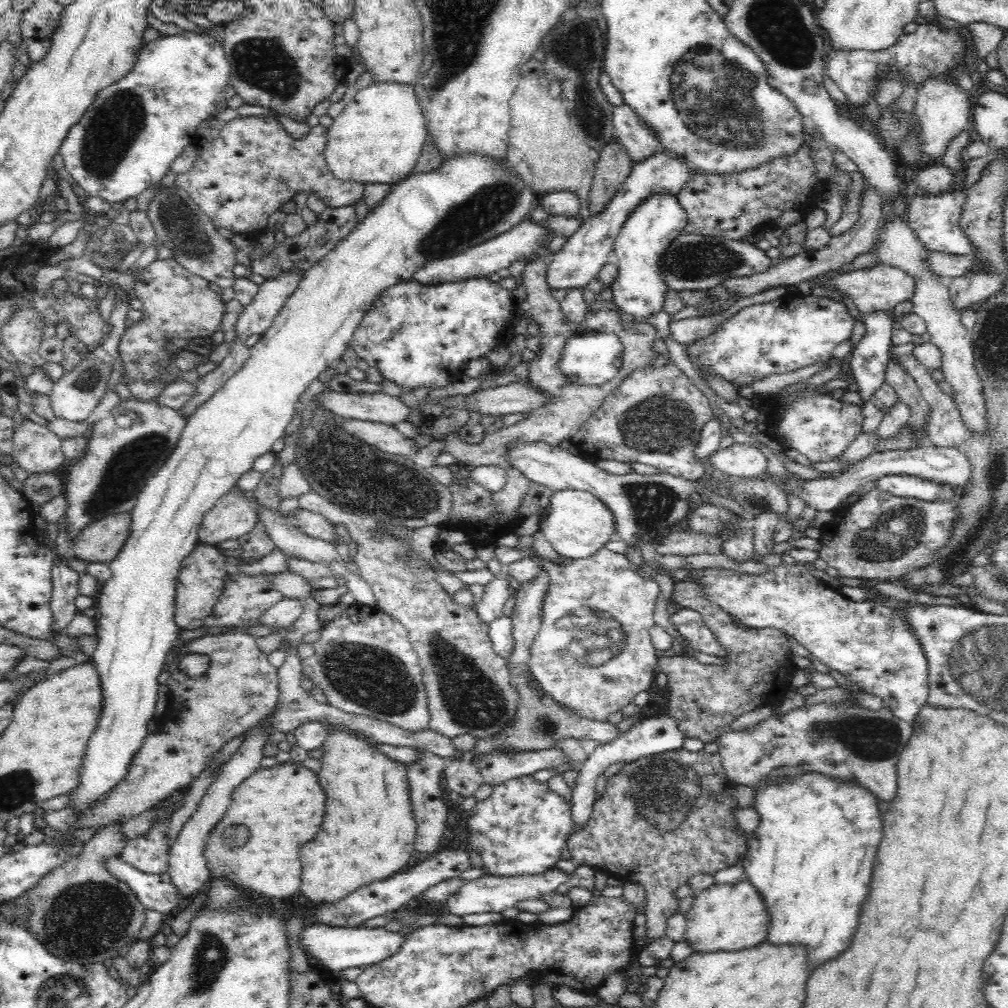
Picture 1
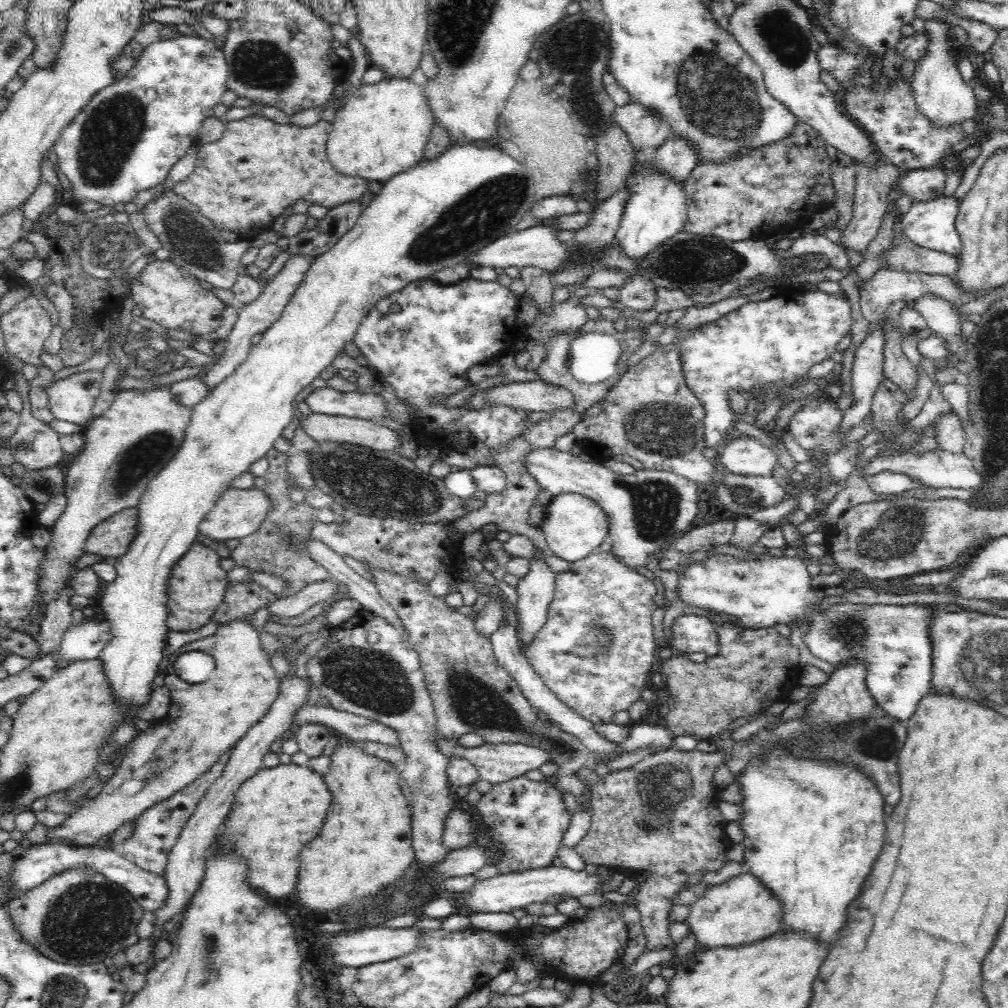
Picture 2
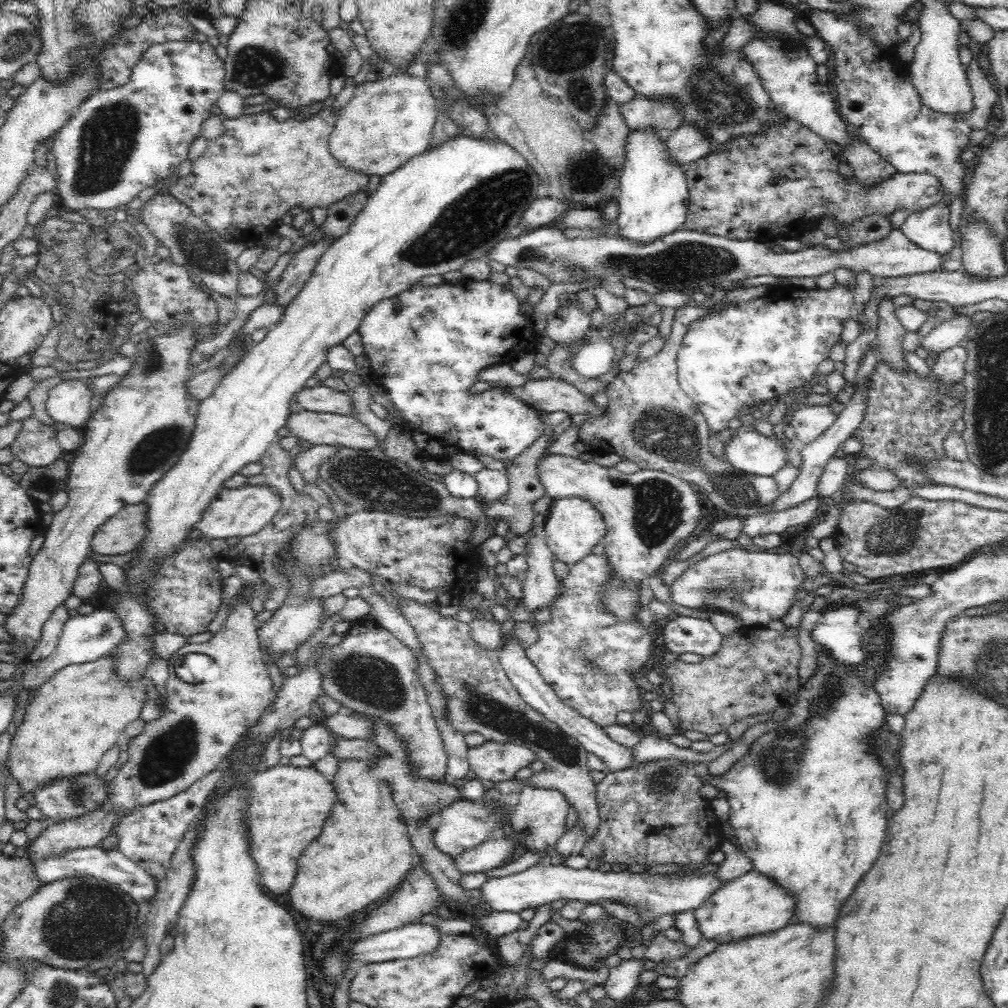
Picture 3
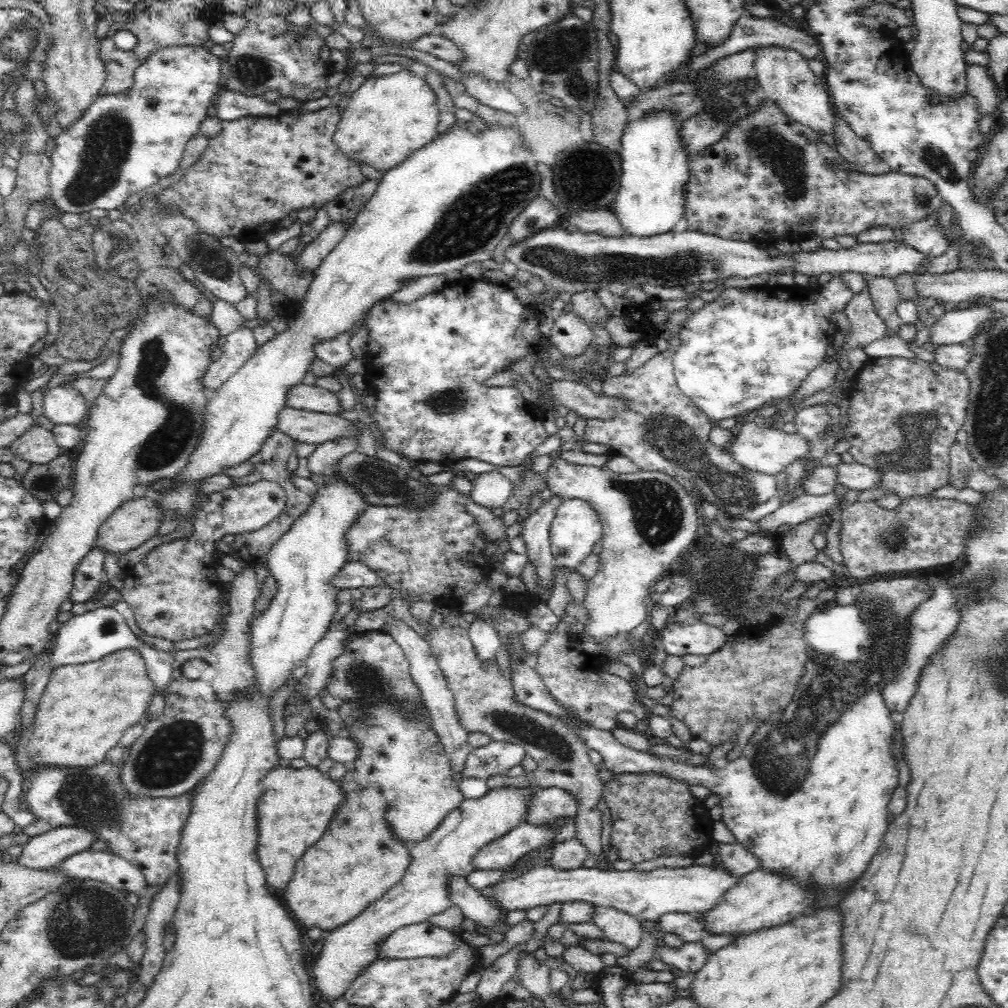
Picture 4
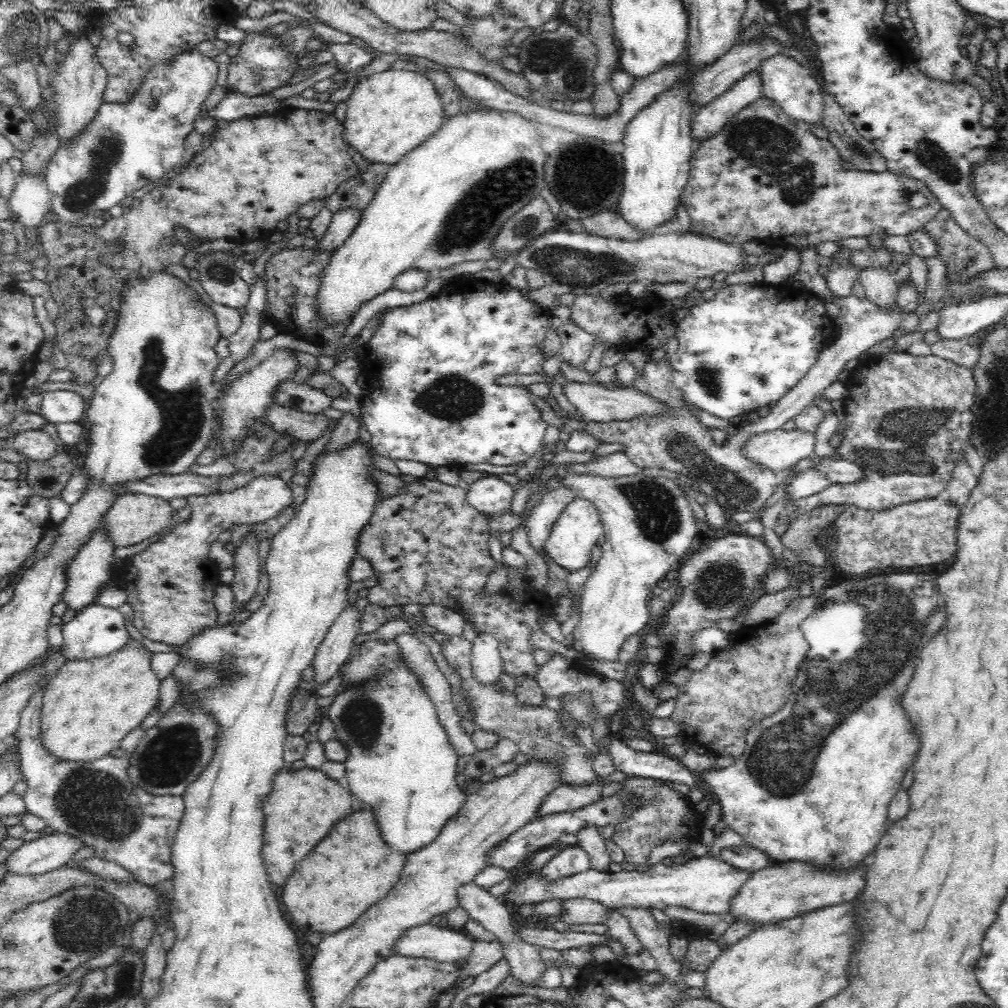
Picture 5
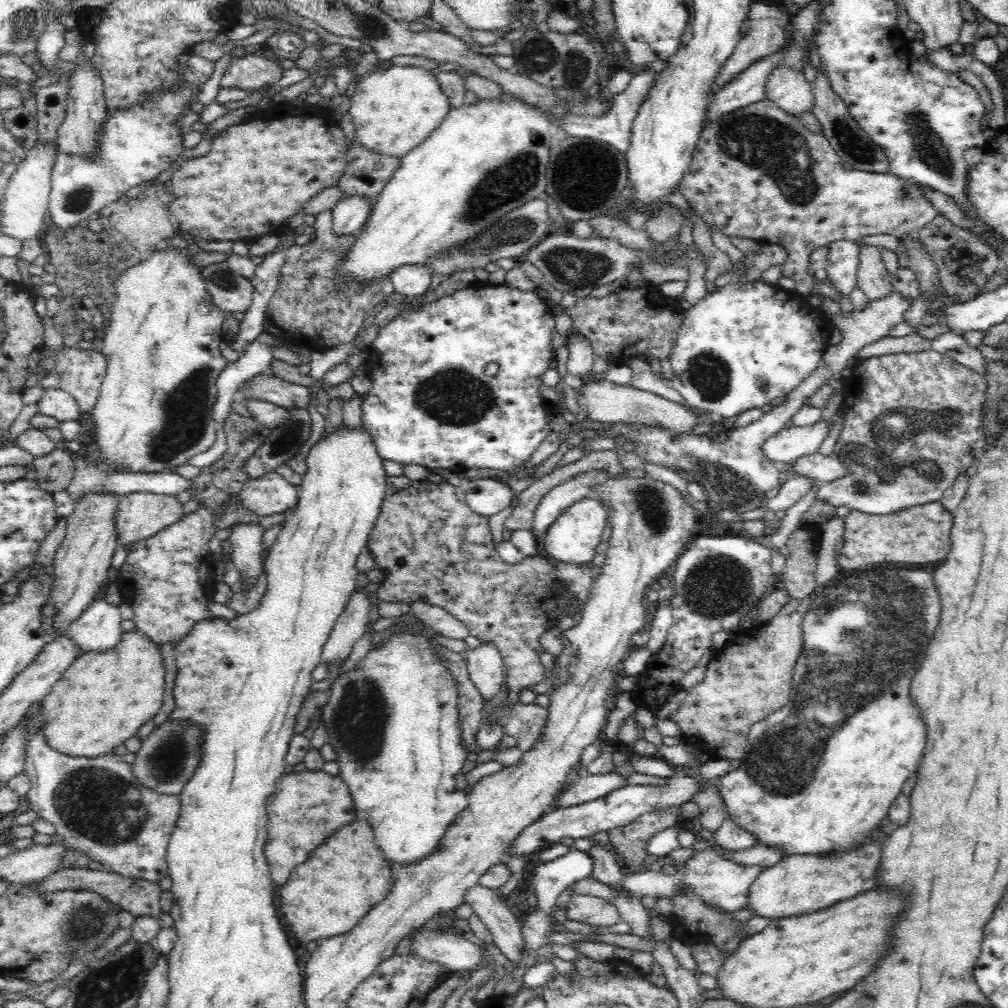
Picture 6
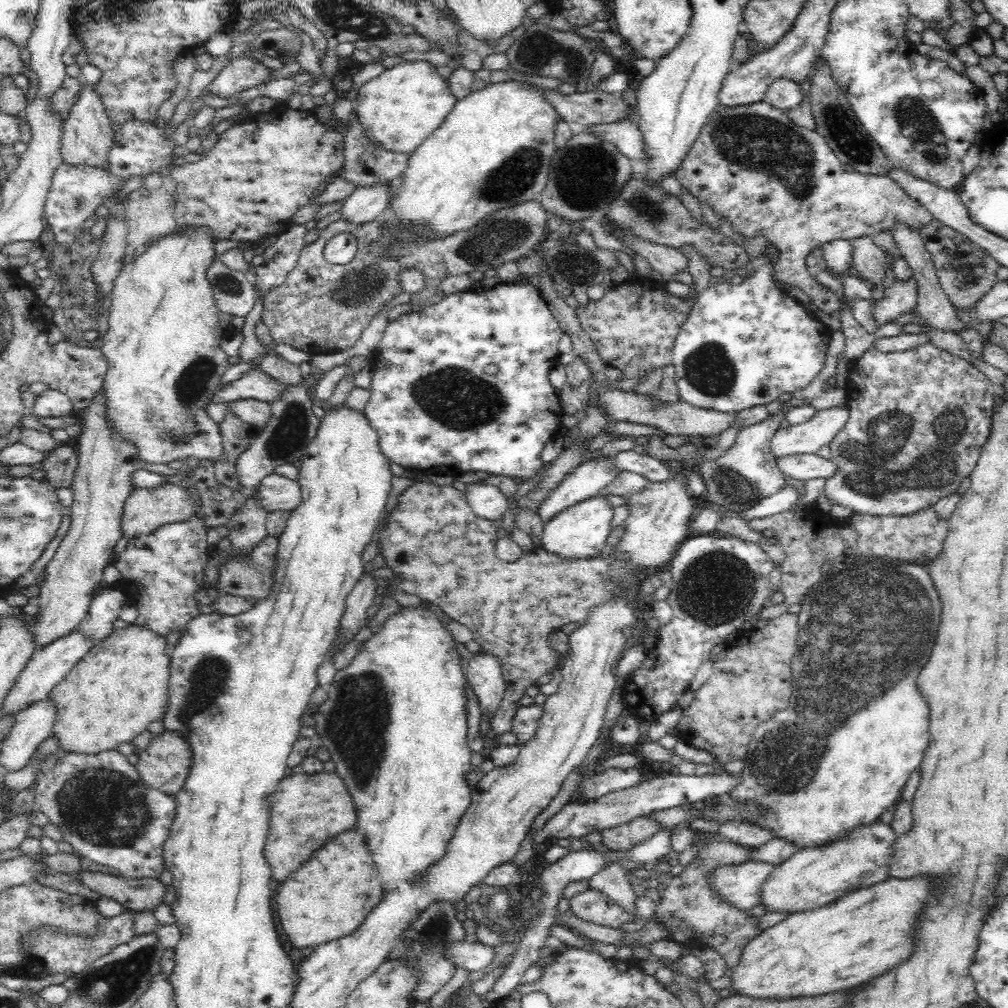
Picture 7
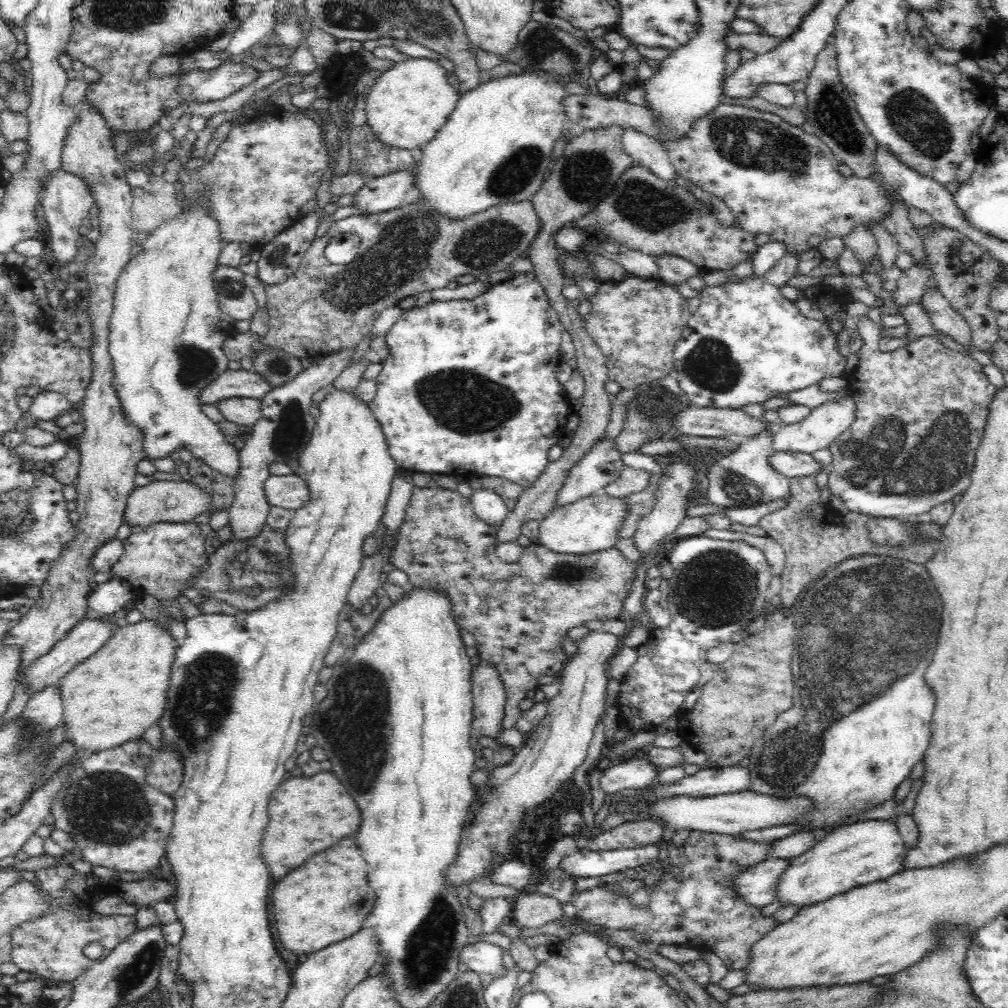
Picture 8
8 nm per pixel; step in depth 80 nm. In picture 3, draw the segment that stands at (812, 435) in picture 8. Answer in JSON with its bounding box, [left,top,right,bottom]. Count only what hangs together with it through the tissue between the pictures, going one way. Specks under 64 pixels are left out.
[723,407,788,476]

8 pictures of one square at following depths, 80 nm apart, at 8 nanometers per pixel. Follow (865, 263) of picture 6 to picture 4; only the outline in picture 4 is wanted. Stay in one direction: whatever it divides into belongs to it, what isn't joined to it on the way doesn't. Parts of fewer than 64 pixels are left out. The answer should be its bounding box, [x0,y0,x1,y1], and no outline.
[864,274,902,334]

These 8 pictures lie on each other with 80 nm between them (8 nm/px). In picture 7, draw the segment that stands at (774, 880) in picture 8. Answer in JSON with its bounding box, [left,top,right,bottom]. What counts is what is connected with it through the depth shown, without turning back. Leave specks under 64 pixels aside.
[712,860,778,911]

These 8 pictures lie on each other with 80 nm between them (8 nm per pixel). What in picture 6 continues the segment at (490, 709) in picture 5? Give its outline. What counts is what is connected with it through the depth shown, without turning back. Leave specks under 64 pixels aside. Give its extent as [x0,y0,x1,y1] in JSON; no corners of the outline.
[490,702,548,751]

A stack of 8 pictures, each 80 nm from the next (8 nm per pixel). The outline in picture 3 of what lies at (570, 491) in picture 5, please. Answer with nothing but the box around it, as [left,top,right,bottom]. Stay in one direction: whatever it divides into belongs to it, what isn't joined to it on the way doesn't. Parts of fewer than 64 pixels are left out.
[520,508,559,613]

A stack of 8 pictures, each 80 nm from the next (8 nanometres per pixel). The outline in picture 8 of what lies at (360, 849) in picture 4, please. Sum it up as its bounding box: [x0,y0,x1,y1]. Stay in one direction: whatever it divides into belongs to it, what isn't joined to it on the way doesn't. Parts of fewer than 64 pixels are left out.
[272,838,376,956]

